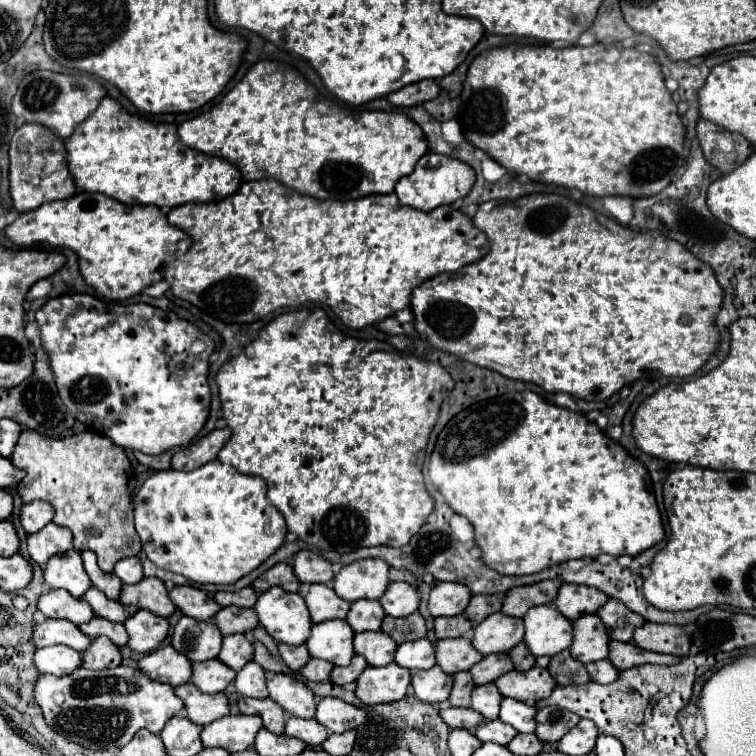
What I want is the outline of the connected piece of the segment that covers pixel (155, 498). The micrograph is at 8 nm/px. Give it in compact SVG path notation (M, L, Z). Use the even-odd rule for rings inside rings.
M219 461L195 471L153 471L133 497L135 529L147 559L199 585L235 583L285 541L285 519L269 505L265 493L263 479L235 473Z

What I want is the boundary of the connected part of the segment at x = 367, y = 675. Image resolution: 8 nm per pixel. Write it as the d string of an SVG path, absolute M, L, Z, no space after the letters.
M389 663L385 667L367 667L357 679L355 695L365 705L391 703L405 697L409 683L409 671L397 663Z

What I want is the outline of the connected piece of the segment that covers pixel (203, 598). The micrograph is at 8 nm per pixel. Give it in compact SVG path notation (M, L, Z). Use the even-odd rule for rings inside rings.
M189 585L173 587L169 591L169 599L175 603L179 611L183 611L183 615L195 617L197 621L209 621L221 609L205 591Z

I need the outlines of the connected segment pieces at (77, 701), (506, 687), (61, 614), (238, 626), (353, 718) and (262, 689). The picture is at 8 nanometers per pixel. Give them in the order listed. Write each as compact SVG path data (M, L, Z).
M125 665L105 671L79 667L63 677L39 675L35 679L33 695L53 731L93 751L109 747L119 749L131 741L139 729L149 729L159 735L163 725L183 711L183 701L173 693L171 685L155 683L143 671Z
M533 667L527 673L511 671L503 677L499 677L495 681L495 685L503 697L511 697L511 699L523 701L527 705L535 705L539 699L545 699L551 695L555 681L547 669Z
M53 589L41 595L37 601L37 609L45 617L69 619L73 623L85 623L91 619L91 607L83 599L75 599L63 589Z
M223 607L215 615L215 625L223 635L233 635L233 633L247 633L257 627L257 615L253 609L243 609L243 607Z
M335 697L321 699L317 705L315 719L329 731L329 733L345 733L349 729L359 727L365 721L367 713L351 703L339 701Z
M249 661L235 677L235 691L243 697L267 697L265 671L255 661Z

